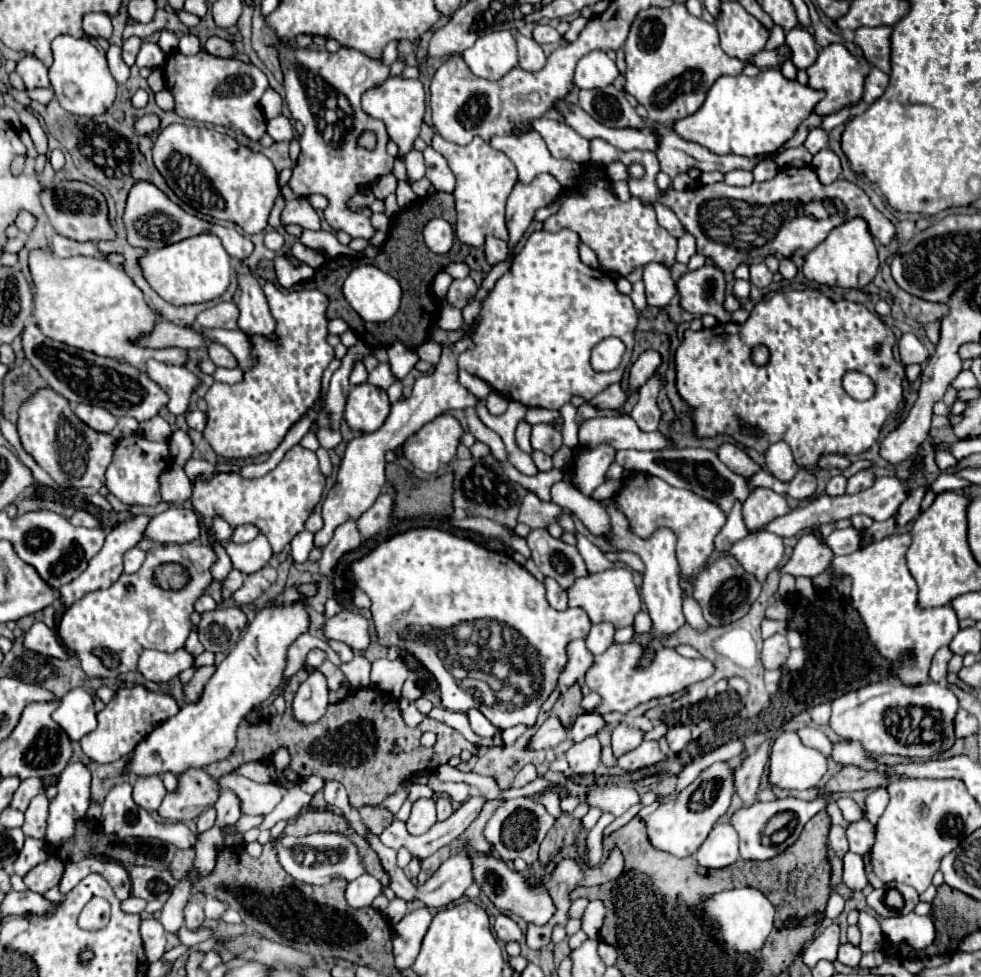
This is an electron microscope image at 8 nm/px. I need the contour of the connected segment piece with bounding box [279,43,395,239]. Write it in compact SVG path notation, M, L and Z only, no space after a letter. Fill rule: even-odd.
M279 43L281 69L285 75L285 101L295 121L301 121L305 131L299 137L301 155L289 179L293 193L309 197L313 193L325 195L329 205L325 209L327 223L339 231L343 229L351 237L369 239L375 229L369 221L371 211L361 213L347 211L347 199L355 195L357 187L373 183L381 175L393 171L393 157L387 155L387 131L383 121L369 117L361 109L361 95L373 87L379 87L389 77L389 67L381 59L371 59L355 49L339 49L337 53L315 49L289 49L287 43ZM373 131L377 137L375 149L357 147L357 135Z

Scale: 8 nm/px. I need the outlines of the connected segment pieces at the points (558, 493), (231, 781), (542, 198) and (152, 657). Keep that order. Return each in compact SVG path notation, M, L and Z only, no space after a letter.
M559 481L551 487L551 501L575 515L593 535L605 537L609 535L609 515L607 511L593 499L581 495L571 483Z
M227 773L217 779L221 789L233 791L241 801L241 811L245 815L267 815L279 801L283 789L277 783L255 783L239 773Z
M537 175L533 183L523 185L521 181L515 183L509 199L507 199L507 229L509 229L509 249L519 243L525 229L531 225L533 215L537 209L547 205L557 191L563 187L553 179L553 175Z
M177 649L175 653L143 651L139 657L139 673L153 683L167 683L191 665L193 655L189 655L185 649Z

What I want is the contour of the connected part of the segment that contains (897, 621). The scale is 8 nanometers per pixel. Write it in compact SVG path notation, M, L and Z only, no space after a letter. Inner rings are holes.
M909 533L889 535L883 541L873 541L849 555L835 555L829 563L829 569L833 571L829 579L835 581L845 575L851 579L851 605L859 611L871 643L891 663L889 675L899 679L903 685L915 687L929 683L933 655L939 647L951 643L959 629L959 619L951 605L919 609L917 583L905 563L909 543Z

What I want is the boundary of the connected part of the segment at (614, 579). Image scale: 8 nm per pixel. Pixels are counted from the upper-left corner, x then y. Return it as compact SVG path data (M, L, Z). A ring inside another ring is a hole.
M625 567L607 569L601 573L593 573L589 577L577 579L577 583L567 593L569 593L569 607L583 609L589 615L591 623L609 621L615 625L615 629L633 625L633 617L641 611L641 597L635 589L631 571Z

